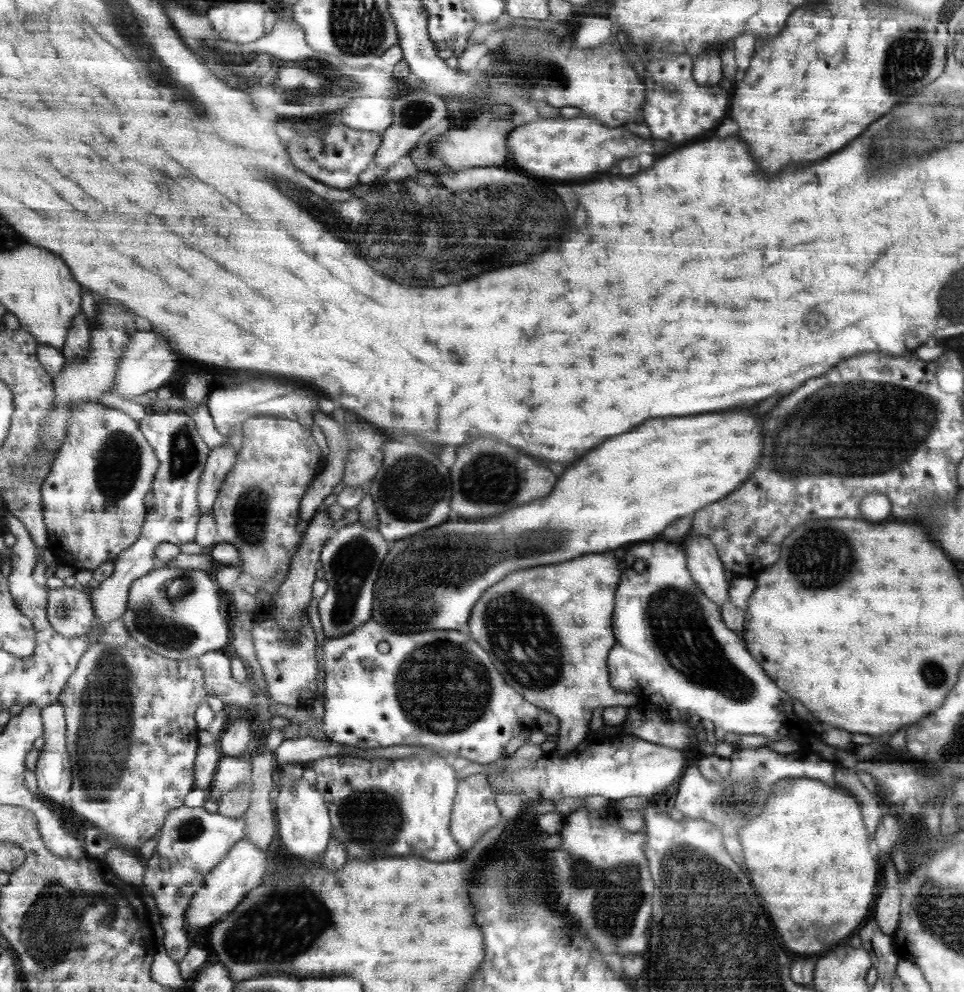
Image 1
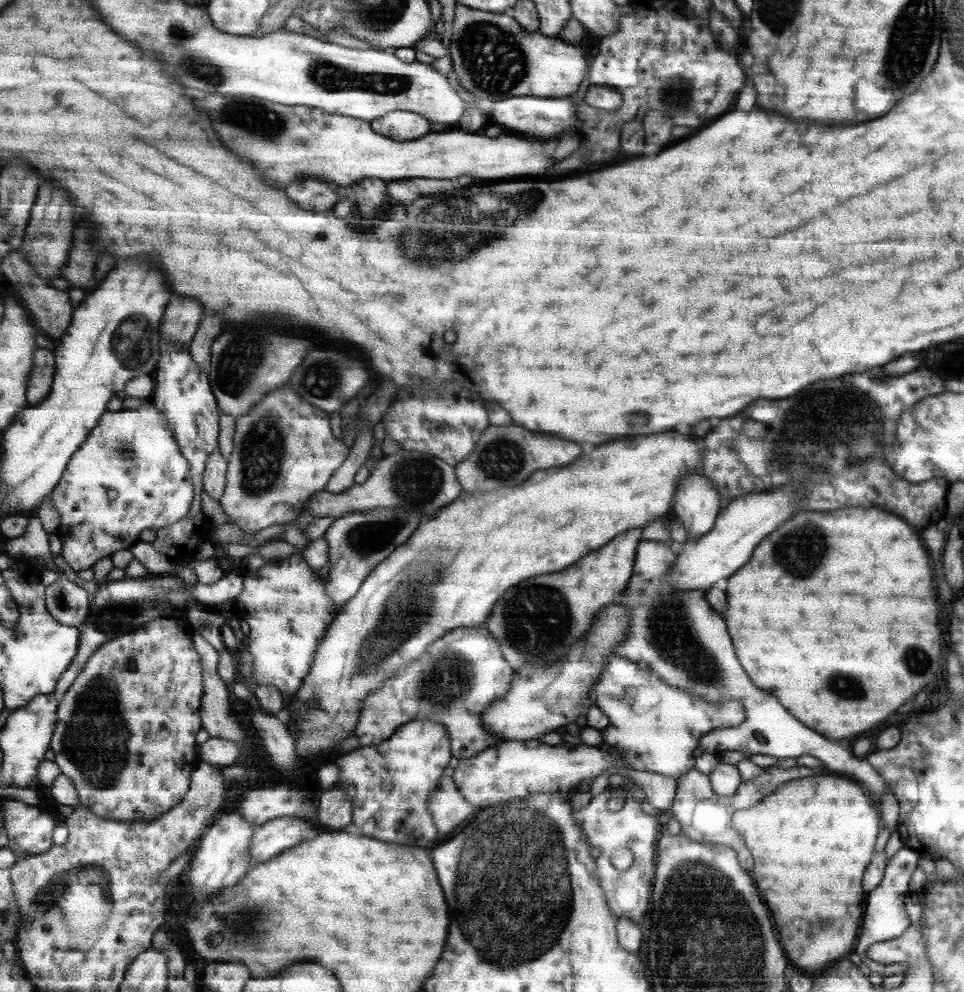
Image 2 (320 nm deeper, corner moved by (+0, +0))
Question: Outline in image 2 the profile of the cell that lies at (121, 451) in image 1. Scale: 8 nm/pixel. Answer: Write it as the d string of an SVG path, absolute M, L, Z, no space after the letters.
M143 399L136 409L121 408L100 418L81 448L69 461L62 481L52 490L54 503L61 512L57 534L64 540L62 558L76 573L91 569L101 558L111 558L118 550L130 550L143 530L168 528L183 521L193 506L196 486L191 463L182 453L166 414L152 399Z

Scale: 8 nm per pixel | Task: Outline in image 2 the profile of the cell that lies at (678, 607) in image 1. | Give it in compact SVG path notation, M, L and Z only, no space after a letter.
M646 539L639 545L634 577L623 594L624 603L632 610L630 636L616 648L616 654L657 671L670 685L691 691L691 694L698 697L705 697L716 705L722 705L719 702L727 699L743 701L743 712L746 714L743 725L737 728L723 727L707 734L700 743L704 753L720 757L723 752L739 750L773 756L777 760L809 754L817 758L829 772L845 774L863 782L873 794L883 795L883 791L888 788L885 780L865 757L859 758L852 754L849 748L851 742L847 738L839 742L825 740L823 736L799 724L791 714L787 714L777 698L749 682L735 654L735 644L731 640L727 621L722 613L711 606L706 590L678 590L668 578L670 568L676 565L682 547L682 543L669 546L665 542Z

